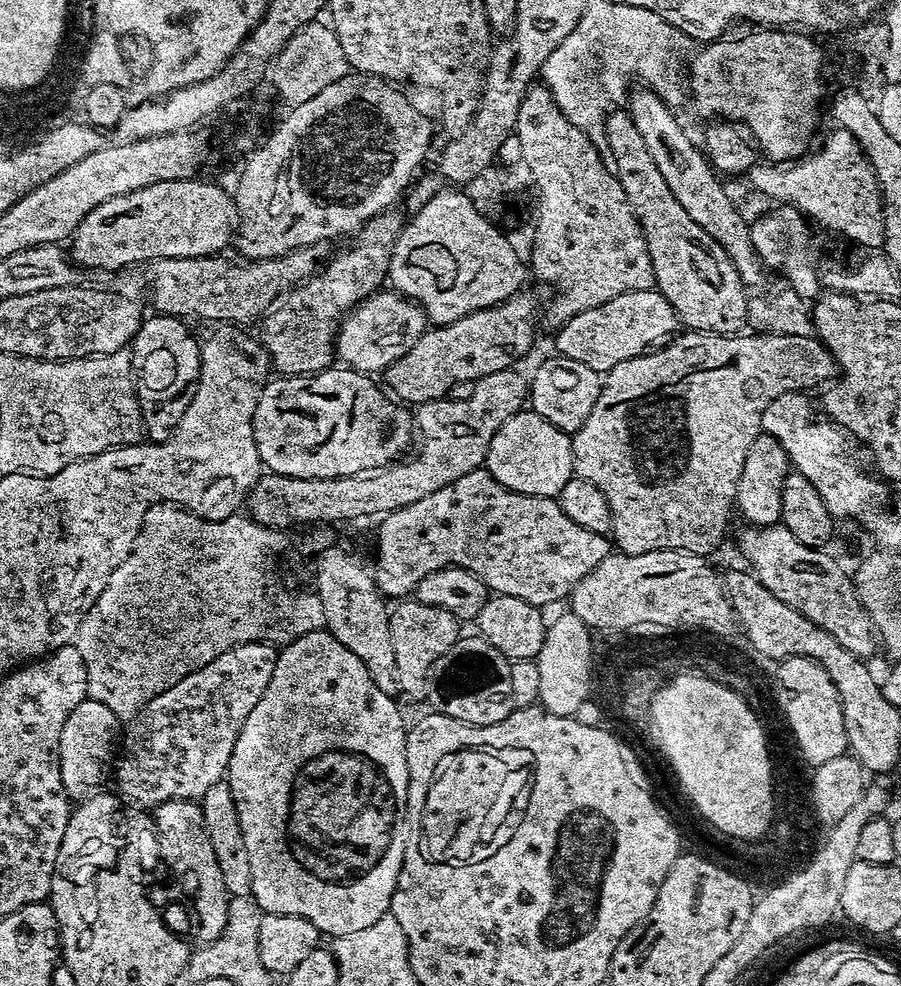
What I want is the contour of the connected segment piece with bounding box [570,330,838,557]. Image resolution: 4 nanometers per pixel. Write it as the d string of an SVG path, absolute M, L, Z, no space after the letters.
M691 330L683 334L610 369L603 377L590 418L570 436L572 471L602 490L612 515L611 535L614 540L616 536L619 551L626 556L663 548L703 557L714 551L728 532L742 462L746 462L750 442L758 435L758 421L766 406L787 392L803 393L808 390L804 388L823 385L838 372L831 352L815 335L794 337L757 331L744 336Z

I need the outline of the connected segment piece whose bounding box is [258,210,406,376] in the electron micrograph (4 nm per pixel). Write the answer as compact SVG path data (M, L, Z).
M396 210L379 212L377 216L366 221L351 237L353 240L348 252L334 257L328 265L325 263L311 279L293 288L287 297L286 308L282 308L278 312L273 311L263 317L262 323L259 325L261 328L260 332L258 331L258 339L263 344L265 351L268 352L271 367L275 371L277 368L277 373L280 376L311 376L314 372L323 372L325 368L333 367L334 345L340 331L340 325L344 317L357 304L363 304L369 298L375 297L376 293L385 287L392 251L405 223L405 217L400 217Z

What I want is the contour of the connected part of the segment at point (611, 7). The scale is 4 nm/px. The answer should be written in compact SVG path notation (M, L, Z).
M627 2L604 4L600 8L600 20L589 15L546 58L542 80L556 99L556 105L580 130L585 132L599 149L605 147L604 136L604 84L608 84L619 72L637 72L641 81L651 82L657 89L671 82L668 71L676 56L676 43L680 36L669 21L650 8L630 6Z

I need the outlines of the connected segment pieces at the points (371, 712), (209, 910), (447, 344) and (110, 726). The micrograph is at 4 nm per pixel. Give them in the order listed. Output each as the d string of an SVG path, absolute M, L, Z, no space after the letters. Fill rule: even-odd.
M326 630L299 636L279 649L273 677L238 734L226 773L226 783L234 794L238 822L242 826L242 838L246 838L246 854L250 854L251 897L260 907L261 913L294 914L298 918L306 918L314 922L317 930L328 938L354 934L354 930L366 930L366 926L374 926L378 918L389 915L408 841L406 723L400 717L400 708L396 702L393 697L378 690L366 666L362 666L362 662L354 658L354 654L350 654L350 650L346 650L346 646L342 646L342 642L335 640Z
M170 800L154 808L156 832L160 835L160 856L176 875L182 891L192 903L192 916L196 919L197 941L208 943L216 940L226 930L226 918L230 897L226 882L222 882L222 870L218 870L218 858L214 858L214 846L210 846L210 834L206 834L206 822L202 818L199 803L193 800Z
M521 294L511 296L505 304L483 308L474 314L458 318L453 324L429 327L414 347L406 354L402 354L402 358L395 360L386 369L389 384L387 387L397 401L408 406L419 406L431 400L447 397L450 386L458 382L477 381L486 374L498 374L498 370L513 367L512 355L524 356L532 348L532 335L536 332L536 320L538 324L537 301L535 304L527 294Z
M86 699L78 706L74 706L74 710L70 710L70 718L66 718L66 726L62 726L60 743L62 786L68 791L69 797L84 798L96 790L91 788L98 787L107 772L109 775L117 759L121 740L122 722L114 714L114 710L102 706L102 702Z

